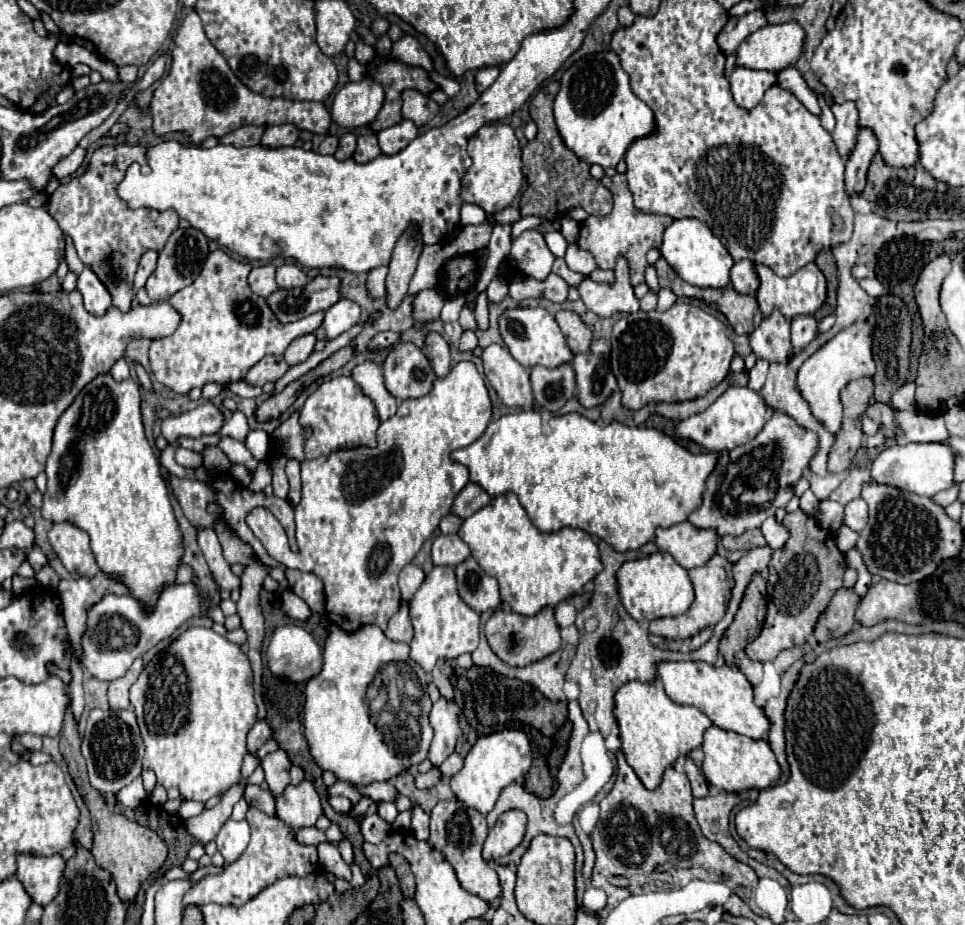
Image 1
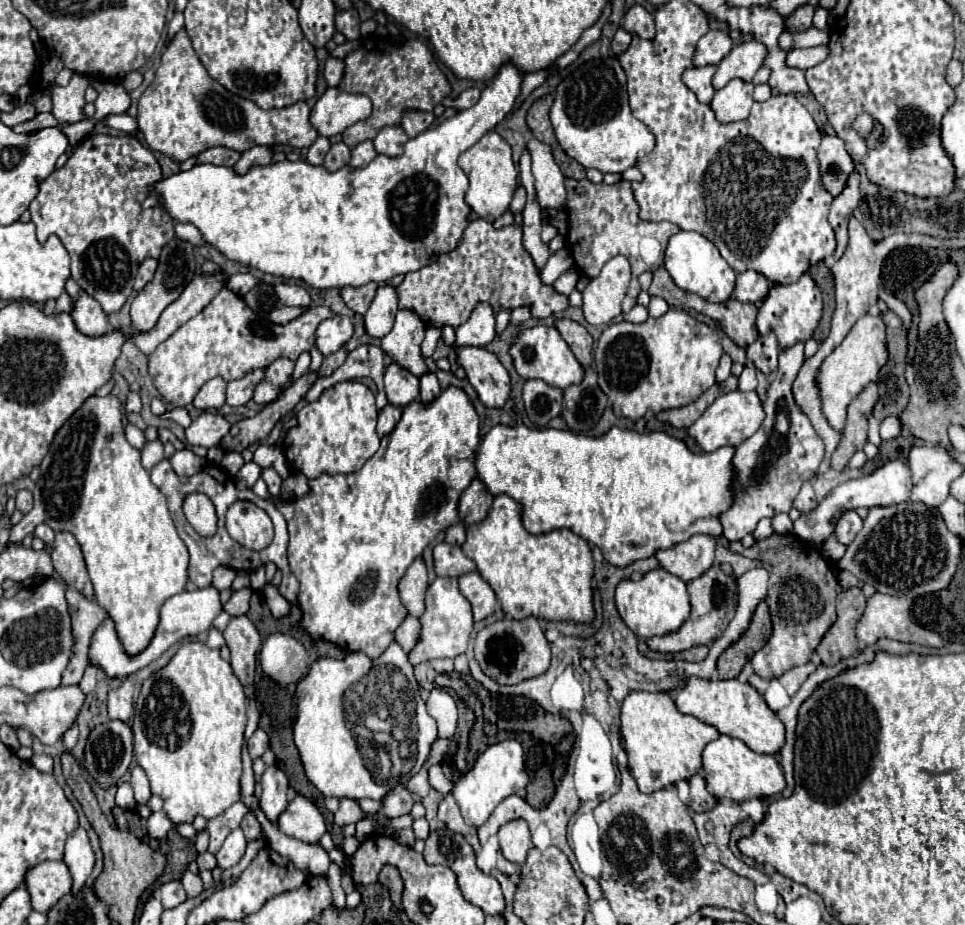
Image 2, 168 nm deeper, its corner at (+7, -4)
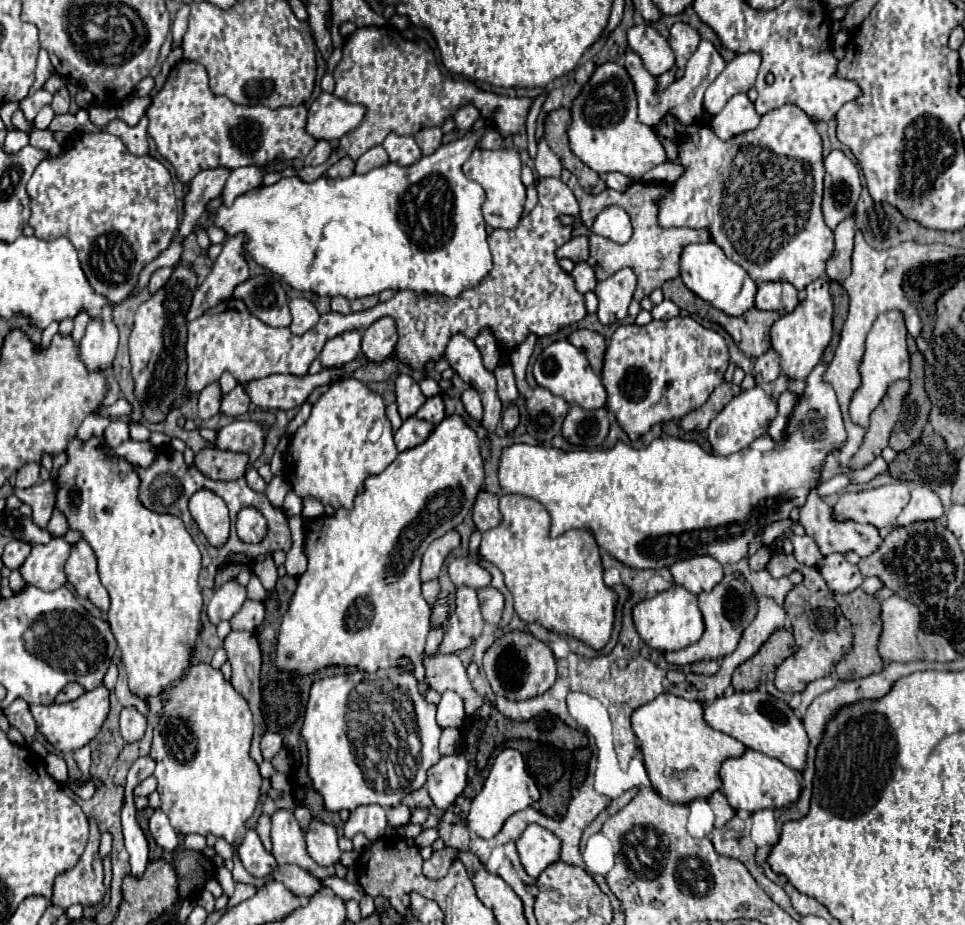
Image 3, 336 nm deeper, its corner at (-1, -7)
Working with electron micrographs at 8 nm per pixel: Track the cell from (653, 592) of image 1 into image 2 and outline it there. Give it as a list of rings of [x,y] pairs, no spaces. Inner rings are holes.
[[[662,567],[648,571],[638,581],[622,579],[616,587],[616,609],[622,617],[622,621],[634,631],[636,637],[646,639],[646,637],[654,637],[654,635],[672,633],[674,629],[680,629],[680,625],[690,615],[686,583]]]

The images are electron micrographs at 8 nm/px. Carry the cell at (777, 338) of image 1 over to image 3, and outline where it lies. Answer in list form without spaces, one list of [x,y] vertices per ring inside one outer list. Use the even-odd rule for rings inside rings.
[[[770,348],[766,354],[762,354],[760,358],[756,358],[754,362],[754,370],[764,378],[764,382],[772,382],[780,376],[780,356]]]

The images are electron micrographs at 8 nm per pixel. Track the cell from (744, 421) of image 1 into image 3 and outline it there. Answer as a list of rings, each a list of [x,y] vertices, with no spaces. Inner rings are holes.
[[[754,386],[752,390],[744,390],[742,394],[734,396],[726,406],[724,410],[710,422],[710,428],[708,428],[708,440],[714,448],[716,454],[734,454],[742,448],[746,448],[752,440],[756,440],[758,436],[762,436],[770,422],[776,418],[776,402],[766,396],[766,392],[760,388],[760,386]]]

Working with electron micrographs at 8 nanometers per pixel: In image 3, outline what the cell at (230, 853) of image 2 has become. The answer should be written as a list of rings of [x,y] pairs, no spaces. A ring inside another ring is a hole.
[[[250,830],[246,834],[242,846],[238,848],[238,856],[240,856],[244,868],[256,878],[264,878],[276,868],[274,856],[270,852],[266,852],[266,848],[262,846],[262,842],[254,830]]]

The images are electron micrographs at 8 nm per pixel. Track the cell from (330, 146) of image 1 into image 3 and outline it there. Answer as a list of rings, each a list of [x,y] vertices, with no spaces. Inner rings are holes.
[[[318,140],[316,146],[312,148],[312,152],[304,158],[304,164],[306,166],[318,166],[318,164],[324,164],[332,154],[332,148],[326,140]]]

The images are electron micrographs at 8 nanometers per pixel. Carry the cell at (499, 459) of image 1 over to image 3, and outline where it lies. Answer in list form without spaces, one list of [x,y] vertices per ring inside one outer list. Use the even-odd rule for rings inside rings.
[[[820,362],[810,376],[806,378],[806,388],[804,392],[798,396],[798,402],[792,410],[792,416],[784,428],[784,436],[782,440],[774,440],[770,434],[764,434],[760,438],[756,438],[750,446],[742,448],[740,452],[728,454],[728,456],[718,456],[718,454],[708,454],[704,452],[696,442],[688,442],[688,440],[680,440],[680,438],[672,438],[672,436],[662,436],[658,440],[654,440],[650,446],[636,450],[630,448],[622,442],[618,442],[614,448],[610,450],[572,450],[572,452],[562,452],[556,450],[552,446],[548,446],[548,450],[544,446],[530,446],[530,444],[514,444],[504,448],[502,456],[500,456],[500,468],[498,468],[498,478],[500,478],[500,486],[502,486],[502,494],[522,494],[522,496],[530,496],[534,500],[538,500],[552,516],[552,528],[550,528],[550,536],[558,538],[564,532],[572,530],[572,528],[586,528],[594,534],[596,542],[600,548],[604,548],[610,556],[614,556],[616,560],[620,560],[622,564],[630,566],[630,568],[652,568],[652,570],[660,570],[664,566],[672,566],[674,562],[692,558],[692,556],[712,556],[716,558],[720,564],[734,564],[742,558],[748,556],[748,548],[754,542],[754,538],[766,530],[768,526],[772,526],[774,522],[782,522],[790,518],[792,508],[800,508],[806,502],[806,496],[812,488],[820,486],[820,468],[824,466],[824,460],[830,452],[836,452],[844,442],[846,442],[846,430],[844,430],[844,422],[842,422],[842,412],[836,400],[836,392],[834,388],[824,380],[824,362]],[[734,526],[734,532],[728,532],[728,528]]]

